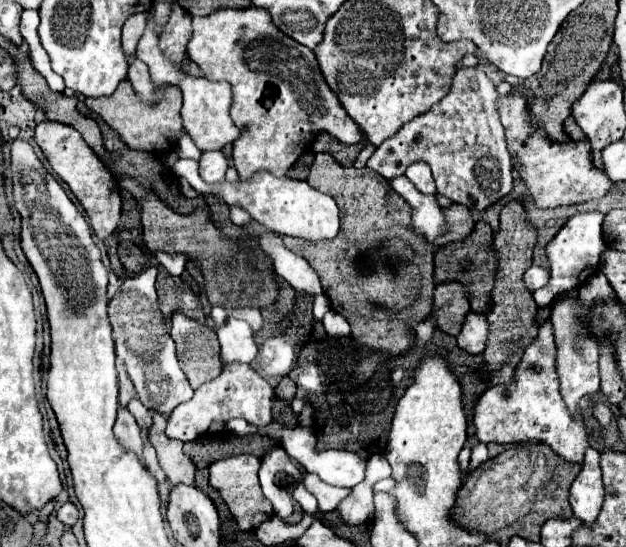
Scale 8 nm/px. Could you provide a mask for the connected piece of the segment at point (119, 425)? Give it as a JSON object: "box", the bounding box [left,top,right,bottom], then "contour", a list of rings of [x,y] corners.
{"box":[114,408,142,460],"contour":[[[126,408],[118,410],[118,418],[116,418],[116,424],[114,424],[114,434],[116,434],[116,438],[120,440],[120,444],[126,452],[132,452],[142,460],[140,428],[138,428],[134,416],[130,416],[130,412]]]}

